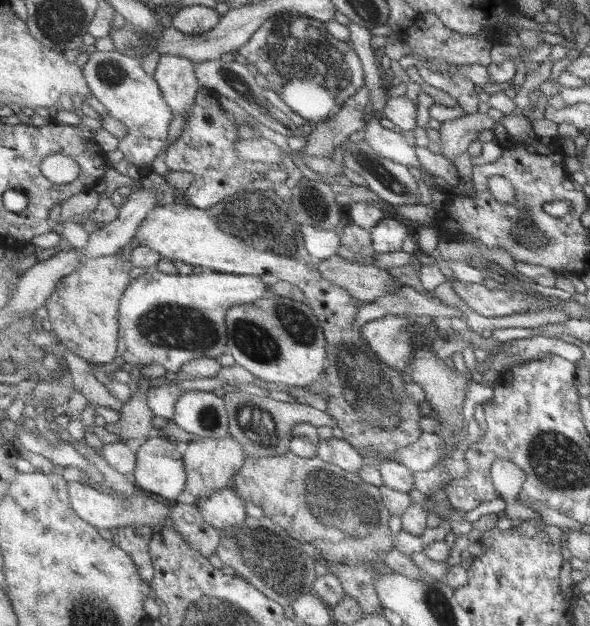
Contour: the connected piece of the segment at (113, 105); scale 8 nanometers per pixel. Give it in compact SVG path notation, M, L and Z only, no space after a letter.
M118 49L97 50L90 54L84 69L91 93L103 103L112 116L128 127L128 135L121 139L119 150L125 154L126 160L142 171L145 179L146 172L152 171L154 161L169 150L170 125L175 115L166 101L159 81L144 71L140 58L124 54Z

